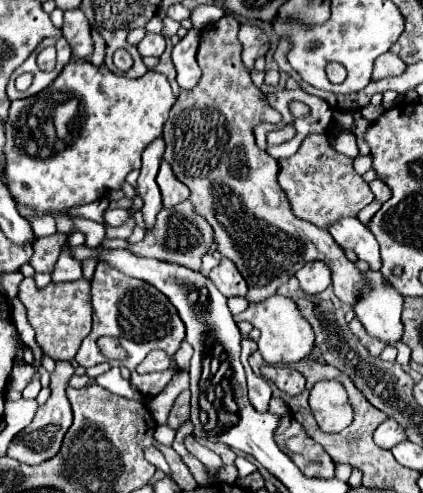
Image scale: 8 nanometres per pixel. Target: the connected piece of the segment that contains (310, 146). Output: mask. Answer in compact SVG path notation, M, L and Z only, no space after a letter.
M312 134L288 160L280 160L280 186L284 188L292 212L320 228L328 228L346 216L356 216L374 200L370 186L352 168L352 158L336 152L326 134Z

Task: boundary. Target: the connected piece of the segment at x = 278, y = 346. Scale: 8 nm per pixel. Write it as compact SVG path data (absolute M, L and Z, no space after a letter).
M274 294L262 302L254 302L248 306L248 310L233 316L236 323L248 321L254 328L258 328L262 334L258 338L258 348L262 358L268 364L290 364L290 362L298 362L302 358L306 358L314 346L314 332L310 322L300 314L298 306L294 304L294 300L282 296L282 294Z

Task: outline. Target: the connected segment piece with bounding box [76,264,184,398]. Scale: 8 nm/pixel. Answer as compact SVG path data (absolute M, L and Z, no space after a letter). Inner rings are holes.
M106 264L96 266L94 278L92 278L92 306L94 306L94 326L92 326L92 332L84 338L84 342L76 354L78 364L84 368L96 366L100 362L108 362L110 366L126 366L132 374L132 384L138 388L138 392L142 396L146 396L146 398L158 396L178 370L176 362L174 362L174 354L184 340L184 324L182 324L176 308L168 302L168 298L164 294L160 294L148 282L138 280L138 278L130 278L114 268L108 268ZM120 302L122 302L122 312L120 312ZM100 336L118 336L120 344L128 352L128 358L124 362L104 358L102 352L98 350L98 344L96 344L96 340ZM150 350L164 350L172 362L170 368L164 372L138 374L136 366L144 360L144 356Z

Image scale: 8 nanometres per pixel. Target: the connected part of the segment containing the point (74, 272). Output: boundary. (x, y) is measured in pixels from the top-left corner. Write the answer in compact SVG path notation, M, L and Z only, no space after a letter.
M62 248L62 256L58 258L56 268L52 272L52 282L66 282L78 278L82 278L82 266L76 264L76 260L72 260L72 256L68 256Z

